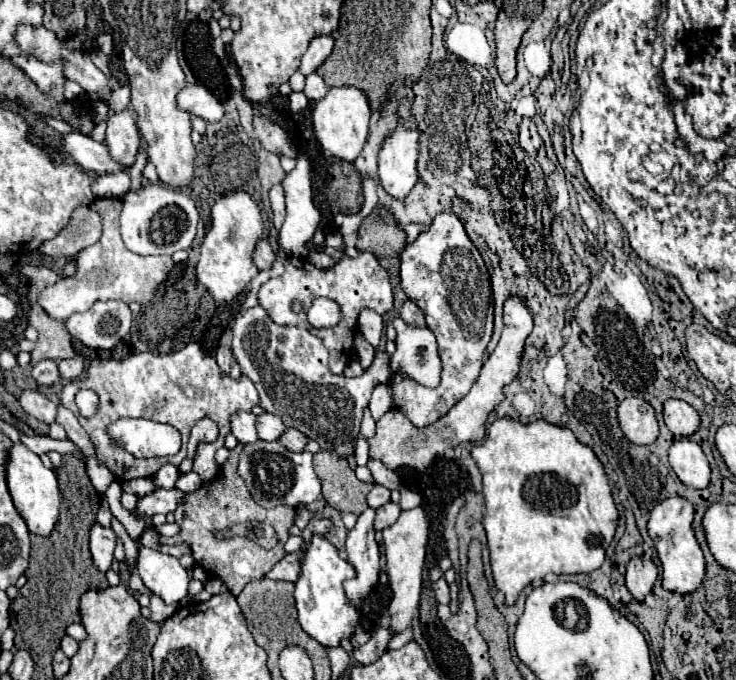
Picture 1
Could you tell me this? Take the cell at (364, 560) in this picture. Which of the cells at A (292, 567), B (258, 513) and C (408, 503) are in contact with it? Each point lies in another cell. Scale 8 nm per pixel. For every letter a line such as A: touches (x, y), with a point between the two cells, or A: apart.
A: apart
B: apart
C: apart

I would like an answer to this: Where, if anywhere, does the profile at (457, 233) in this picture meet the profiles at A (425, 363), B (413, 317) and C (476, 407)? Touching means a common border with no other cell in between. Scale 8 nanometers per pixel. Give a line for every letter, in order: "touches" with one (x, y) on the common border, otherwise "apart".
A: touches (440, 361)
B: touches (419, 308)
C: touches (447, 411)

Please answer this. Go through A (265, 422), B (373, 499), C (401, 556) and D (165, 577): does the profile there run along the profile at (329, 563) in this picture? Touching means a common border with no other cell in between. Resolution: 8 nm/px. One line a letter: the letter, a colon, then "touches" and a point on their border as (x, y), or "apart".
A: apart
B: apart
C: apart
D: apart

